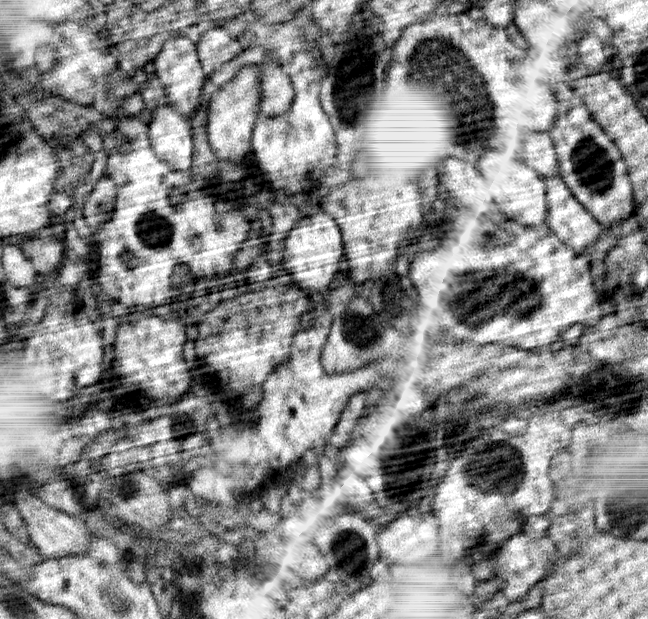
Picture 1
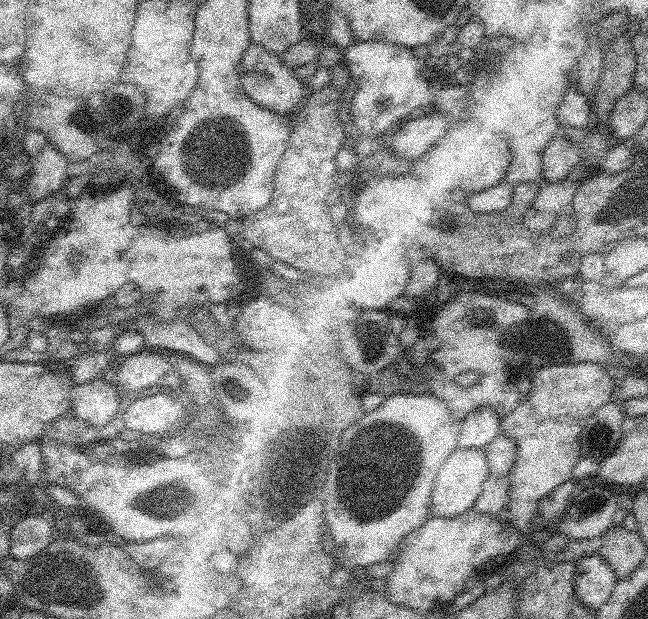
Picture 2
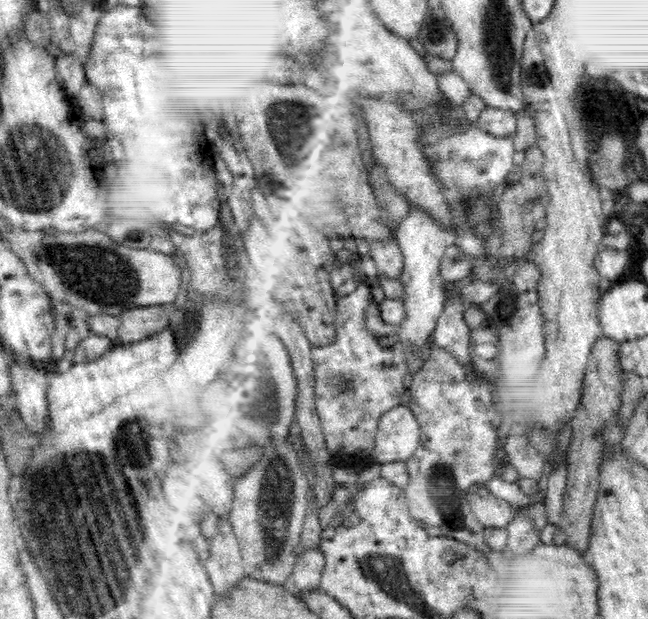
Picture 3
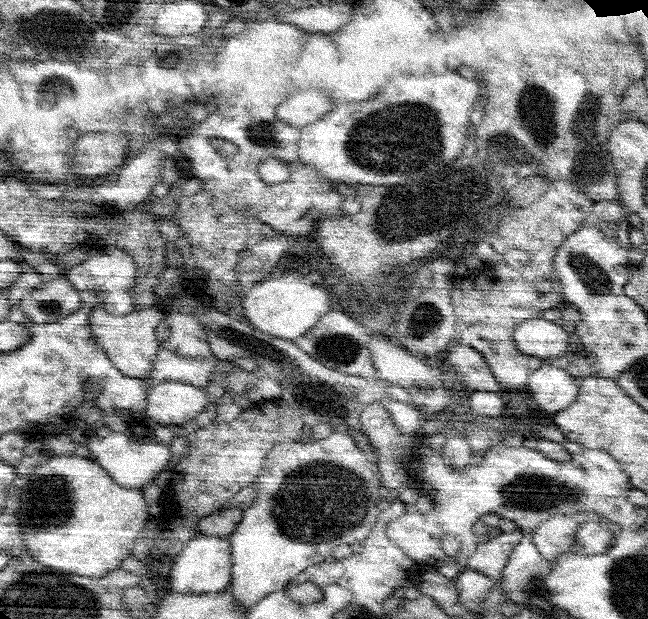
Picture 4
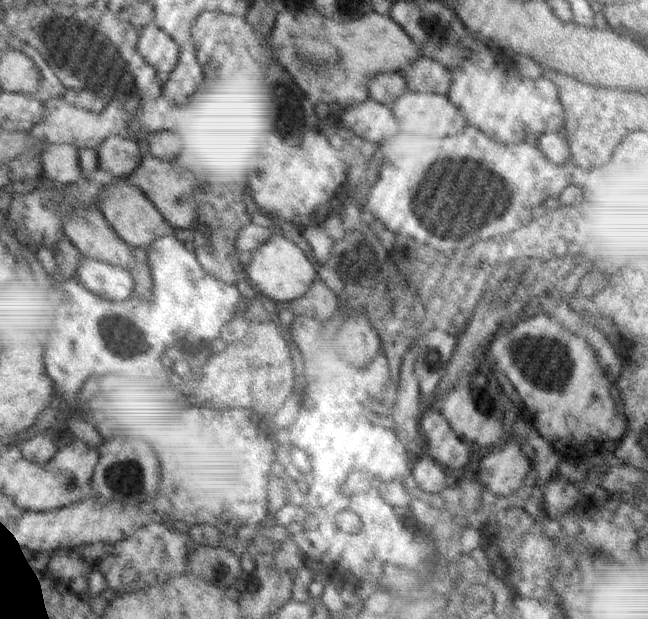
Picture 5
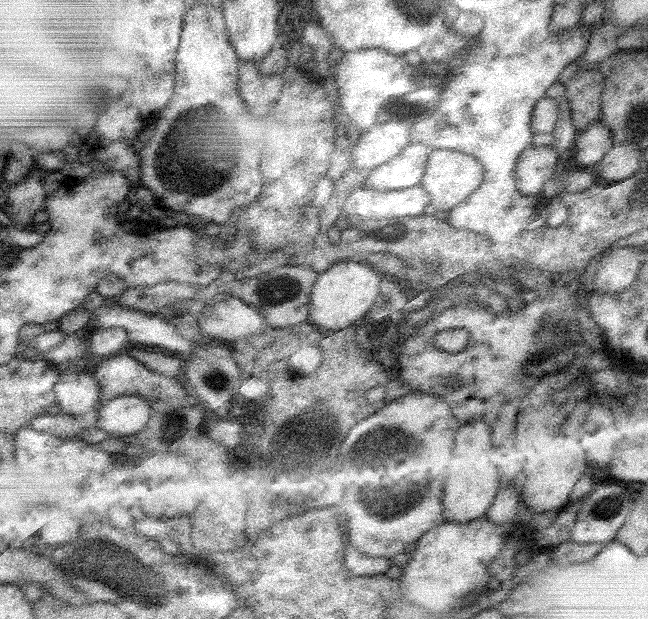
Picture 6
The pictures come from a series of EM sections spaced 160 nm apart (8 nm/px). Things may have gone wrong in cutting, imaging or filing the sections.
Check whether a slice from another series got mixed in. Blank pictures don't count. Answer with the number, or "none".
3

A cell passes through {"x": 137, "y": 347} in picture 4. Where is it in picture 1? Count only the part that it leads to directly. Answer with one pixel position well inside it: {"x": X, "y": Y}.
{"x": 231, "y": 118}

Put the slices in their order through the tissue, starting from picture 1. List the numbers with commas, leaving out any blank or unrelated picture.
1, 5, 2, 6, 4

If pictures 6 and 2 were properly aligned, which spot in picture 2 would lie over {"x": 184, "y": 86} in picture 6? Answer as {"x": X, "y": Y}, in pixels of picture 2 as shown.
{"x": 204, "y": 83}

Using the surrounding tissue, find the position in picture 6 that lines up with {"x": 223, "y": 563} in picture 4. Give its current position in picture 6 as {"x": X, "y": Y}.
{"x": 239, "y": 48}

